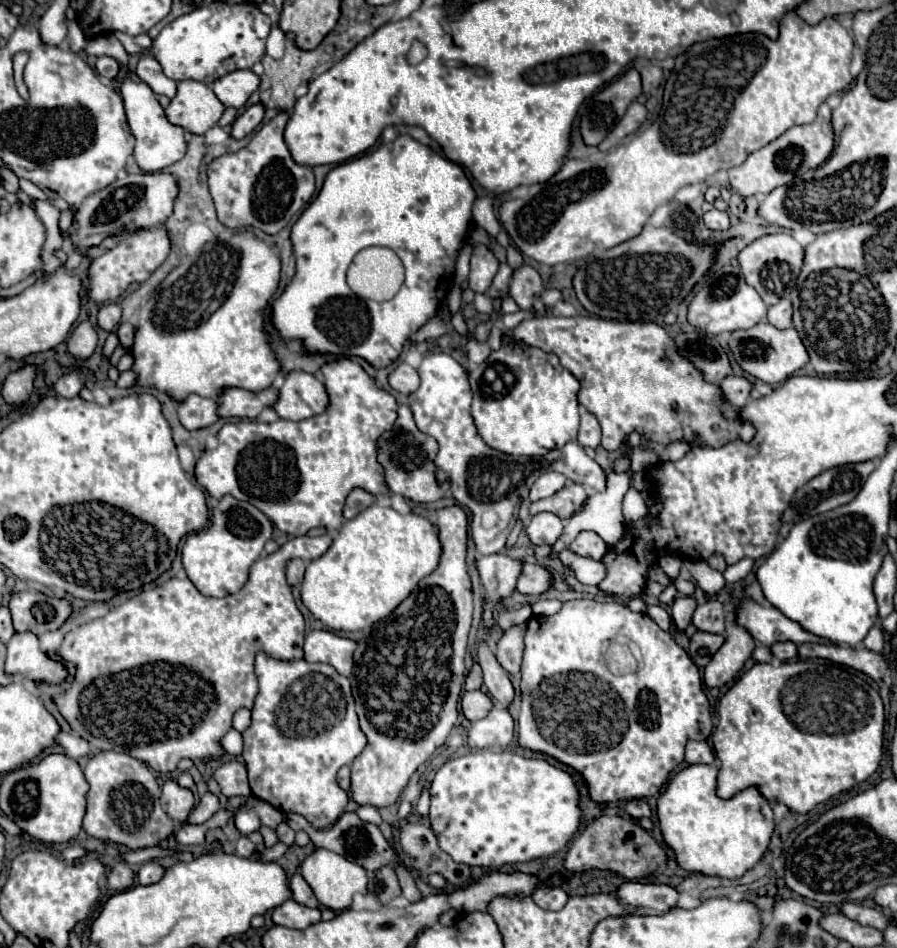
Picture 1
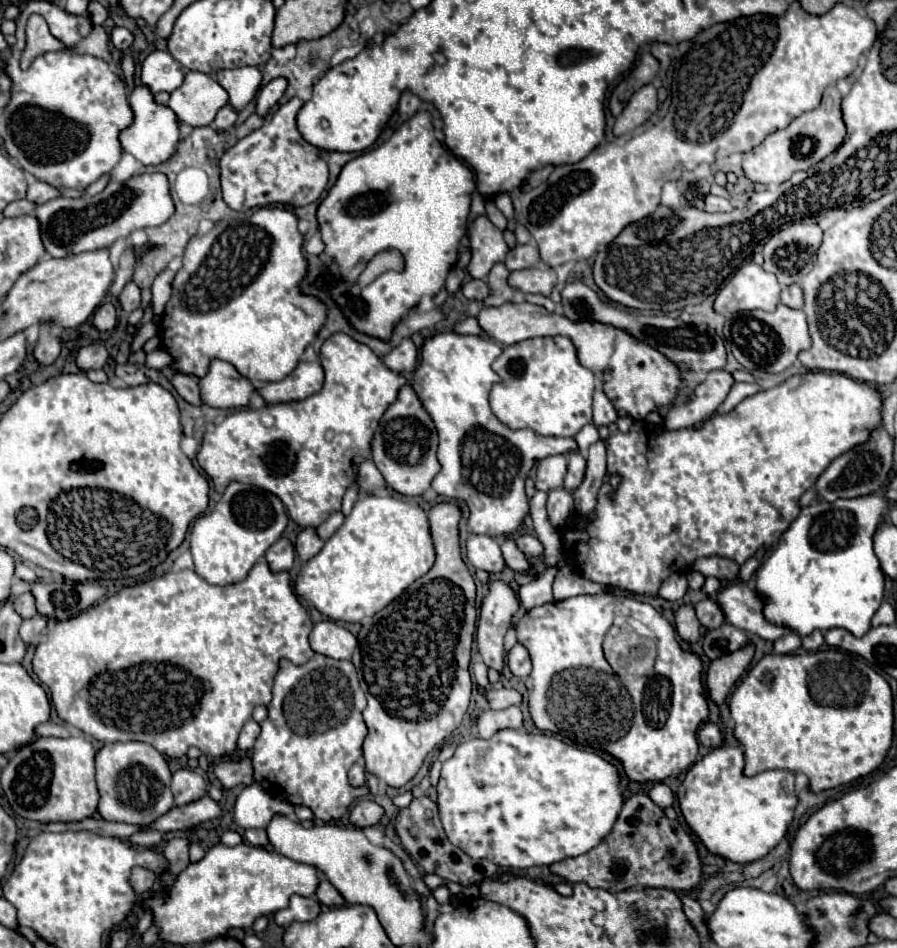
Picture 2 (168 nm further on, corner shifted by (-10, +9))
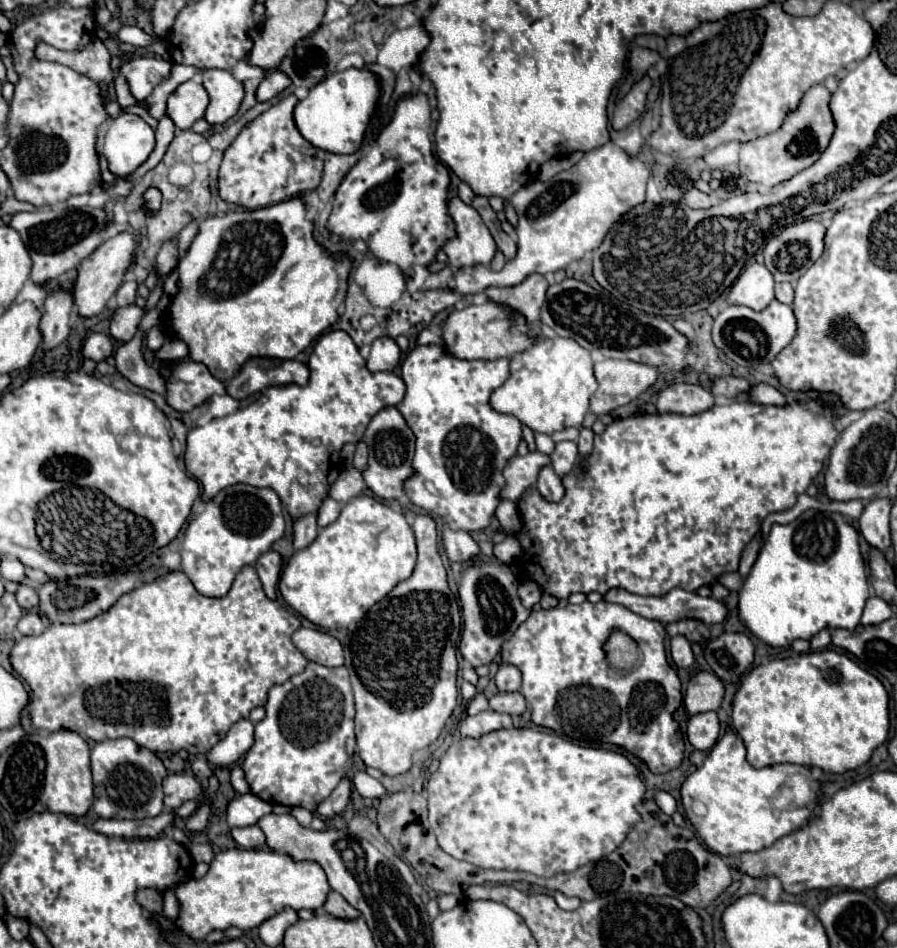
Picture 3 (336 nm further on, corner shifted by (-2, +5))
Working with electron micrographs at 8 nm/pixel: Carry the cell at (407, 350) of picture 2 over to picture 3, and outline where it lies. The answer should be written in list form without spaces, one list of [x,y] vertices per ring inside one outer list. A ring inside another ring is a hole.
[[[377,338],[371,344],[367,368],[371,372],[393,372],[401,360],[401,350],[393,338]]]

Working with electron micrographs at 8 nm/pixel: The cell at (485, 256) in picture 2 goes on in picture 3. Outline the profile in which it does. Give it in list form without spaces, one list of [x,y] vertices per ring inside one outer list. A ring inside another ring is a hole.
[[[459,198],[449,200],[449,214],[457,224],[457,236],[443,246],[449,256],[449,264],[459,270],[469,270],[479,264],[489,266],[497,252],[497,244],[481,216],[473,210],[473,206],[461,202]]]

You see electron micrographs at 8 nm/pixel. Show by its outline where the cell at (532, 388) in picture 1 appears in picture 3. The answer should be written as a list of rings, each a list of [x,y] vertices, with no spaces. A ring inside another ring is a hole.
[[[545,338],[509,360],[509,378],[493,390],[491,406],[499,414],[515,416],[533,432],[553,434],[571,426],[581,428],[595,390],[597,380],[589,352],[571,338]]]

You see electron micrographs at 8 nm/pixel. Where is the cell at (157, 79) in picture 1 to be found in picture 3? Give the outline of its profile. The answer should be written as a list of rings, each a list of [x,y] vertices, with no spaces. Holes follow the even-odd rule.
[[[133,56],[121,68],[127,76],[131,92],[137,100],[145,100],[155,86],[159,86],[171,74],[171,62],[153,56]]]

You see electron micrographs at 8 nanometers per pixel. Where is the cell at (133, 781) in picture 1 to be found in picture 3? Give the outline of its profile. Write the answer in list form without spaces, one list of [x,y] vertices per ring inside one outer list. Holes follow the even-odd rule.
[[[131,738],[103,740],[91,750],[91,772],[95,782],[93,812],[99,818],[117,820],[143,820],[161,814],[163,794],[161,782],[167,776],[163,762],[143,746],[137,746]]]

